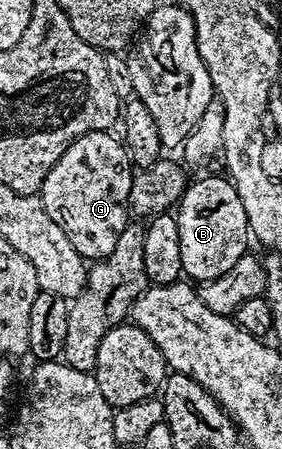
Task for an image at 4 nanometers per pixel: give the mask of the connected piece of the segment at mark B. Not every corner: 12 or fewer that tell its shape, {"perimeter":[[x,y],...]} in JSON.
{"perimeter":[[222,175],[188,183],[174,213],[183,271],[221,278],[248,251]]}

